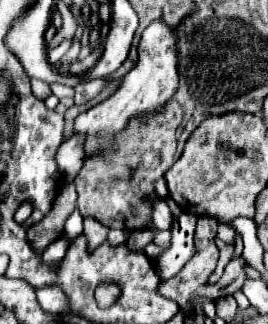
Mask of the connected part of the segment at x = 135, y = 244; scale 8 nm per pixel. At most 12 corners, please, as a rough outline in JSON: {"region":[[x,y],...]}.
{"region":[[151,231],[131,233],[127,247],[143,251],[153,239]]}

